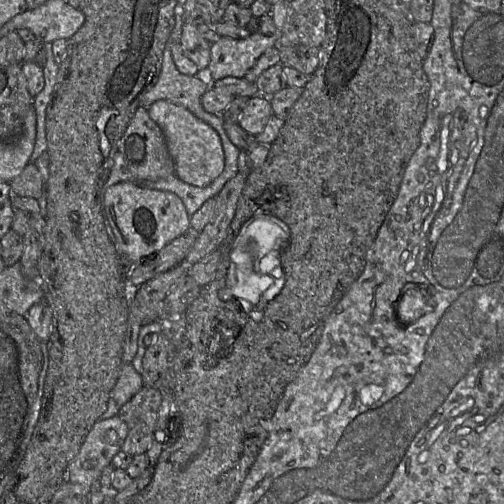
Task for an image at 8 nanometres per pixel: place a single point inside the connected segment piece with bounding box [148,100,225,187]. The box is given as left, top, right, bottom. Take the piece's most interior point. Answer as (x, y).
(196, 149)

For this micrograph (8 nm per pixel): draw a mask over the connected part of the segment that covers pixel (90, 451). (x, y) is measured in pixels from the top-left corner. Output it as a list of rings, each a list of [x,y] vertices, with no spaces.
[[[119,415],[98,420],[66,470],[66,480],[91,488],[121,451],[128,425]]]

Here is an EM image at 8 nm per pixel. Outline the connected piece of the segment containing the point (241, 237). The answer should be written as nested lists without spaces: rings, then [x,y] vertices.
[[[259,217],[244,225],[228,252],[230,267],[226,286],[219,291],[223,300],[236,300],[244,312],[258,312],[283,289],[285,274],[281,253],[285,246],[286,226],[274,217]]]

